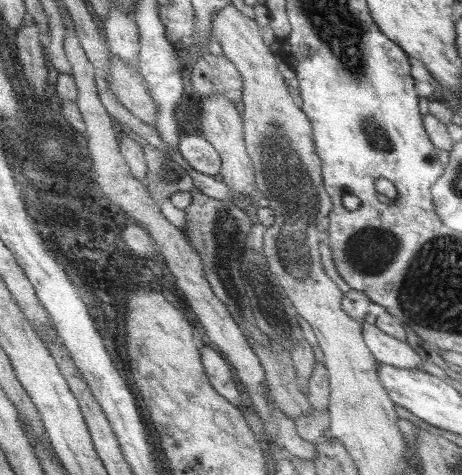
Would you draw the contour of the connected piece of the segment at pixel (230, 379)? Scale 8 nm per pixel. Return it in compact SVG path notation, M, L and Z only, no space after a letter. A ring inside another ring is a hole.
M200 345L200 350L205 373L214 390L228 400L230 404L240 406L242 404L242 394L240 394L236 380L234 380L234 371L232 371L231 364L220 351L202 345Z

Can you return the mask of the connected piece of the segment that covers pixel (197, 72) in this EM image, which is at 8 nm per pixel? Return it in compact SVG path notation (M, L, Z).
M206 54L190 69L192 88L199 98L222 95L231 100L230 104L241 101L243 78L224 55Z

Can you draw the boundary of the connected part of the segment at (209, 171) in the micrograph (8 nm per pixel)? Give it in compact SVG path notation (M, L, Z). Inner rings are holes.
M184 136L177 148L186 164L196 172L213 177L220 173L221 158L202 136Z

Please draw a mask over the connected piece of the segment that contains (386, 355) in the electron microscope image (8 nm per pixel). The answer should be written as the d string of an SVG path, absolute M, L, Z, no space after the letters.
M363 321L363 337L377 362L408 370L422 369L423 358L407 342L384 334L376 325Z

